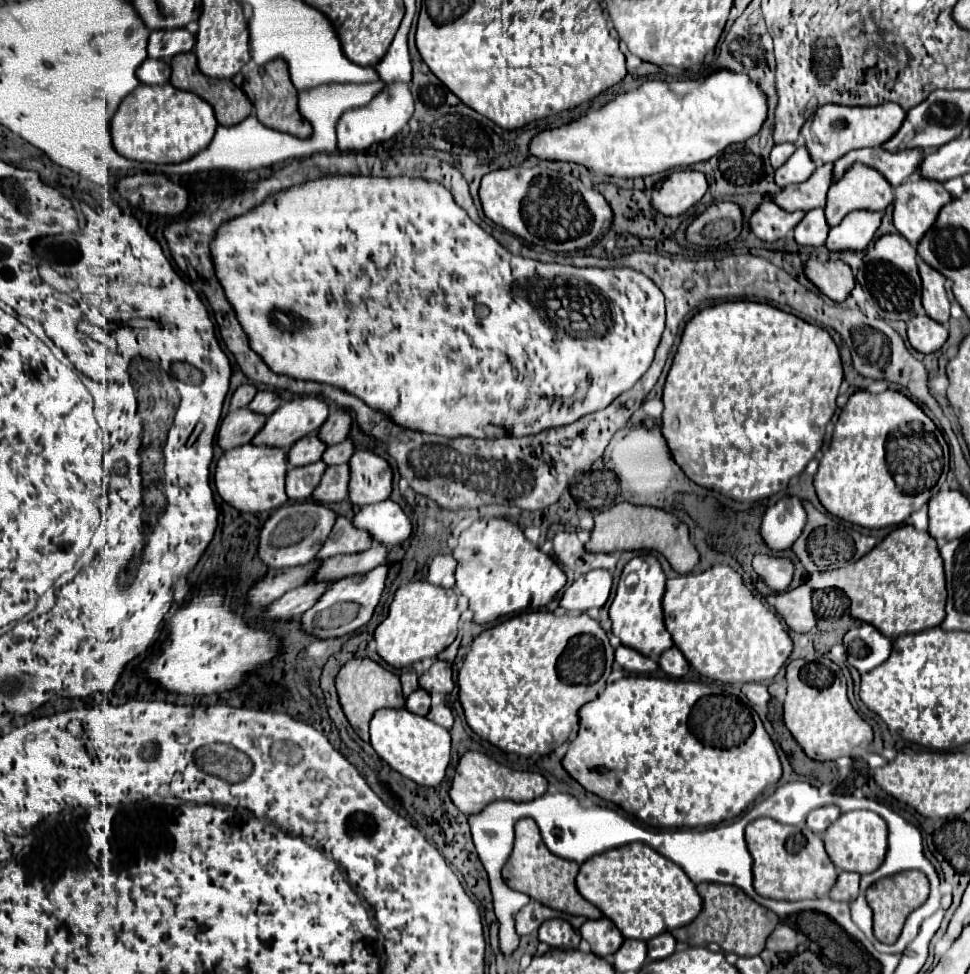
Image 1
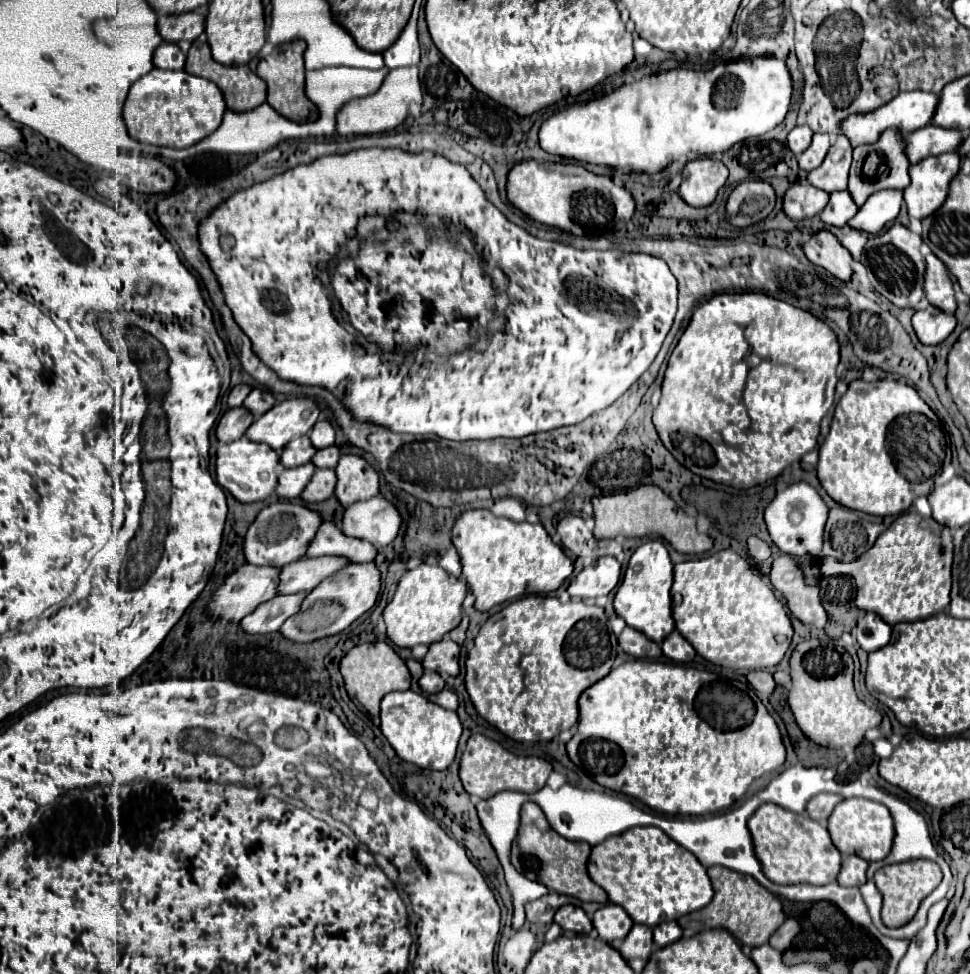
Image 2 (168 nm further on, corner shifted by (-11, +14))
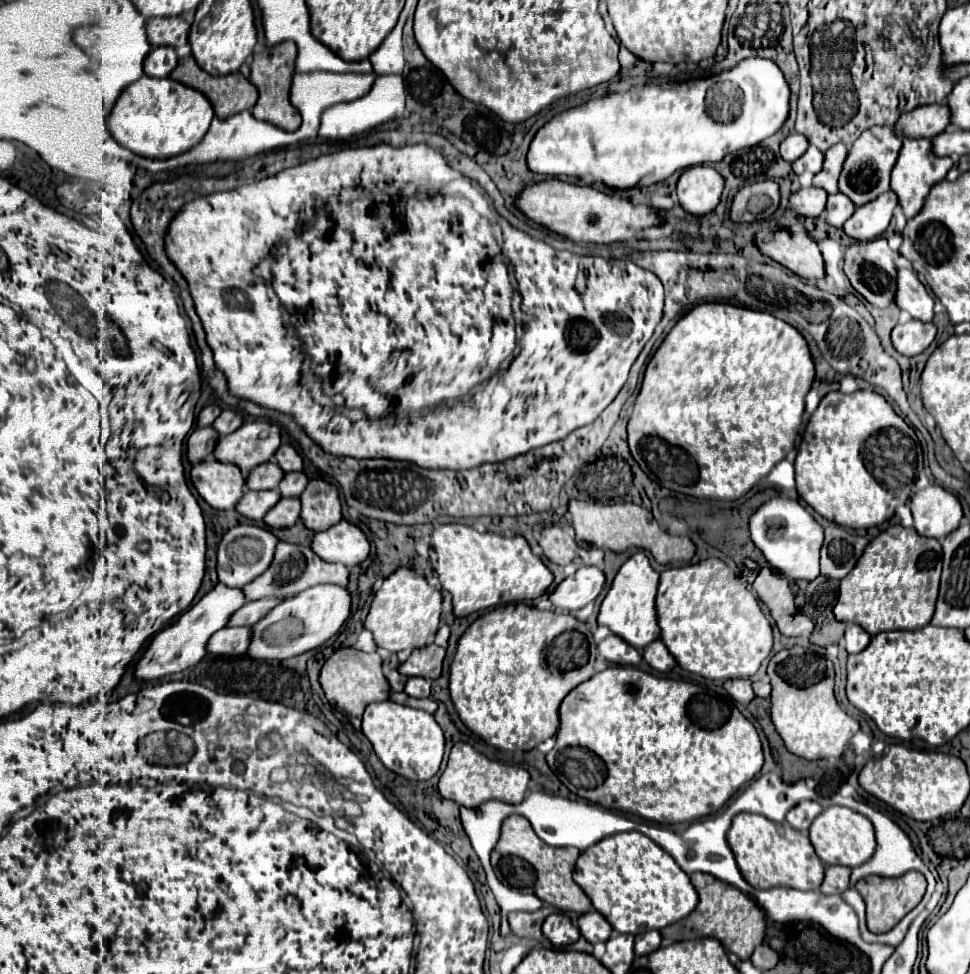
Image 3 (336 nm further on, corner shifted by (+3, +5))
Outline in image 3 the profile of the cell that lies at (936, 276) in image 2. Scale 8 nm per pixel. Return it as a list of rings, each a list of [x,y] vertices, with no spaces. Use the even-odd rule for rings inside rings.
[[[898,262],[898,282],[894,302],[900,310],[906,310],[912,318],[920,322],[930,322],[934,312],[934,300],[928,296],[926,288],[918,282],[910,264]]]

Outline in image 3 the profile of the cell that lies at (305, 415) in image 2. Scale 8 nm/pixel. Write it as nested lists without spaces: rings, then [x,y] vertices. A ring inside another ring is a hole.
[[[246,422],[236,432],[220,436],[214,458],[238,466],[244,474],[262,462],[268,462],[280,446],[280,428],[270,422]]]

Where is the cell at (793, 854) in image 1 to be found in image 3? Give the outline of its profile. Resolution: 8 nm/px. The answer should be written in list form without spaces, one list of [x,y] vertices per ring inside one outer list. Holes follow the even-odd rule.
[[[738,814],[728,830],[728,844],[736,856],[744,880],[754,888],[786,886],[796,890],[816,890],[824,878],[824,866],[816,856],[806,834],[788,826],[788,822],[772,822],[760,814]]]

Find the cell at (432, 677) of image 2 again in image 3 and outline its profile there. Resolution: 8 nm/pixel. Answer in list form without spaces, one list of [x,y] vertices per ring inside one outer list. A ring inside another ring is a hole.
[[[408,678],[404,692],[408,696],[414,696],[414,698],[428,698],[430,696],[430,684],[432,684],[432,680],[428,680],[428,678]]]

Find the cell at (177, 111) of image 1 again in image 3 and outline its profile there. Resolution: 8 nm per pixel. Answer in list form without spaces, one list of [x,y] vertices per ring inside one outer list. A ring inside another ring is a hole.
[[[142,76],[118,96],[108,116],[108,126],[114,140],[134,154],[146,158],[170,158],[196,146],[208,132],[212,118],[214,110],[208,98],[198,90],[192,90],[172,78]]]

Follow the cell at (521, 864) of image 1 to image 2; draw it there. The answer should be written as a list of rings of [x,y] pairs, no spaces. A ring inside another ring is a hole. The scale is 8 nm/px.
[[[524,803],[522,805],[522,823],[518,829],[518,837],[512,845],[512,865],[516,871],[520,871],[528,879],[536,879],[538,883],[546,885],[548,889],[576,897],[580,901],[596,901],[596,903],[608,903],[608,897],[604,889],[600,889],[586,871],[586,861],[590,855],[590,845],[580,841],[568,841],[560,837],[546,821],[544,811],[536,803]],[[598,889],[598,895],[596,895]]]

